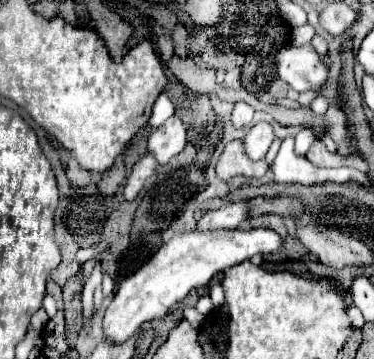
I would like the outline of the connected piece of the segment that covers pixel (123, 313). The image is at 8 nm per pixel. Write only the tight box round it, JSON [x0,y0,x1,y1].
[104,229,284,343]

